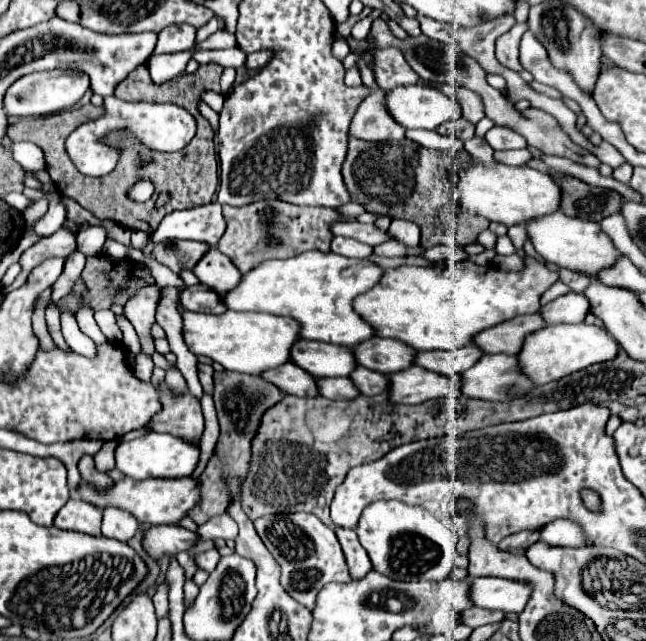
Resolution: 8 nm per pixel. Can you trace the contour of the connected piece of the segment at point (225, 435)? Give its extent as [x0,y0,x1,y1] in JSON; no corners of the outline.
[188,370,284,526]

